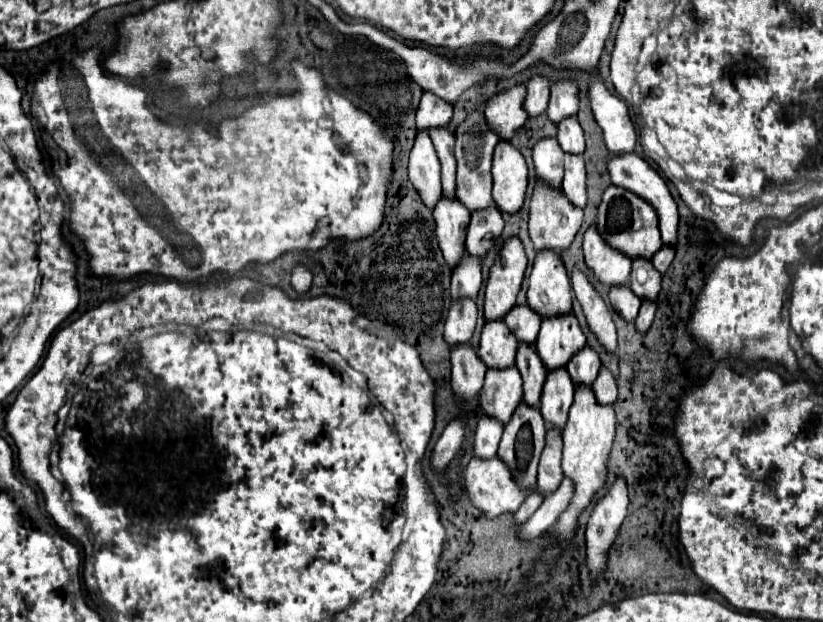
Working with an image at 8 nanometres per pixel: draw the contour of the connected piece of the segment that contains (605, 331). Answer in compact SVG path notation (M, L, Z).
M578 268L572 270L572 288L578 302L582 304L590 330L598 336L608 354L616 354L616 326L612 322L610 308L606 306L598 290L592 286L590 278Z

